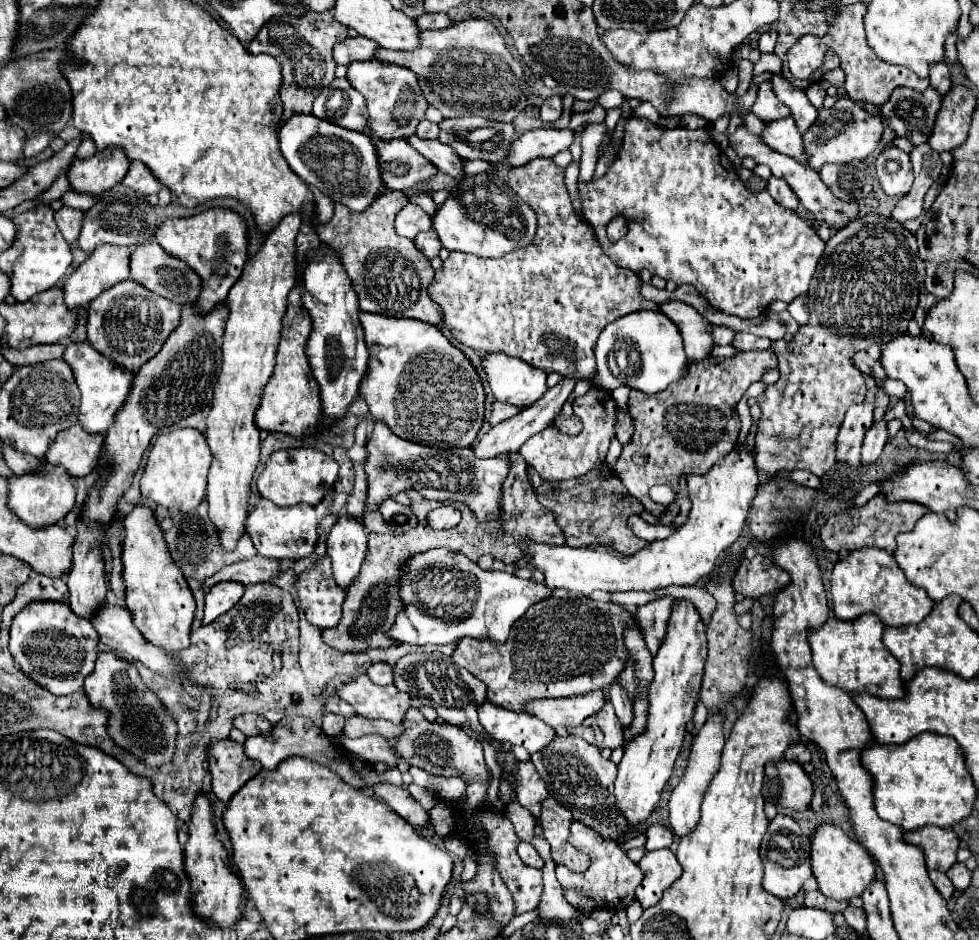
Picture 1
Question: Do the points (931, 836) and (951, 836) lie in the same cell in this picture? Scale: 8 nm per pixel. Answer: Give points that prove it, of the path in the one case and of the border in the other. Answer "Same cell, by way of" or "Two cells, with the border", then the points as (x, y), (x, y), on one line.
Same cell, by way of (941, 839)

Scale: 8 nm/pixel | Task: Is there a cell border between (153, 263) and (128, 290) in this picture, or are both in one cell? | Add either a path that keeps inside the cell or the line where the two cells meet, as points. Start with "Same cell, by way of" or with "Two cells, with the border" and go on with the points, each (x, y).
Two cells, with the border (130, 280), (139, 283), (139, 285), (142, 285), (150, 292), (182, 306)

